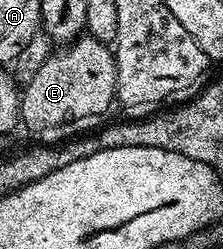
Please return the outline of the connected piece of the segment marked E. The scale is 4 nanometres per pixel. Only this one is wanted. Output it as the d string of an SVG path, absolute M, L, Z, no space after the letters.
M82 35L79 39L66 46L60 47L58 50L52 51L48 59L42 63L41 68L37 71L37 74L33 75L33 78L22 85L21 99L19 102L19 119L22 127L27 127L27 132L32 136L32 141L40 144L49 144L52 146L58 145L58 140L70 141L74 137L82 137L84 134L90 133L92 130L98 129L100 125L104 123L103 115L110 110L111 104L116 103L115 87L117 86L117 66L115 65L114 51L108 45L102 44L100 40L95 40L89 35Z

